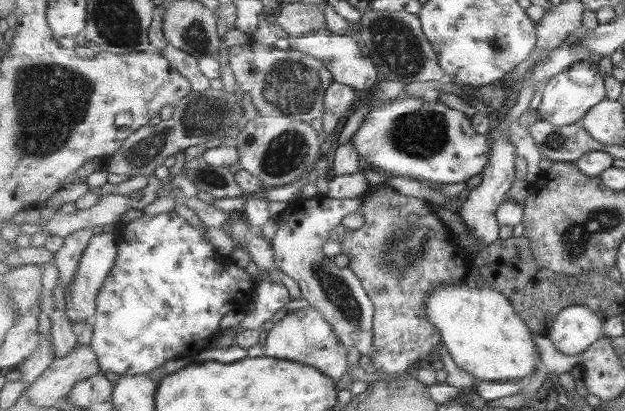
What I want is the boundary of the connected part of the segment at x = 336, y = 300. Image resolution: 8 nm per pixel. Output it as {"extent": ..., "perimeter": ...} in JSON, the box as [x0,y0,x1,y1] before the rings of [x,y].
{"extent":[271,196,374,357],"perimeter":[[[320,196],[314,200],[301,199],[298,208],[288,208],[282,214],[282,224],[271,243],[279,270],[298,283],[301,298],[326,317],[338,338],[348,348],[356,348],[360,354],[370,357],[373,354],[374,303],[354,269],[336,266],[333,258],[323,251],[331,232],[342,224],[346,216],[362,213],[362,207],[362,197],[334,199]]]}

